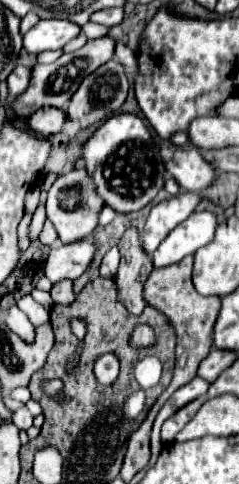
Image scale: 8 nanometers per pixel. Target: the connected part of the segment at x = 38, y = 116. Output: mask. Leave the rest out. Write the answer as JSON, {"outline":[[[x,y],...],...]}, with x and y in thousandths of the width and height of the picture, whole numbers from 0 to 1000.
{"outline":[[[218,221],[159,225],[151,233],[134,233],[134,238],[117,242],[117,267],[134,267],[142,275],[159,275],[159,279],[176,279],[176,283],[251,275],[268,254],[276,254],[268,229],[259,229],[259,225],[218,225]]]}

